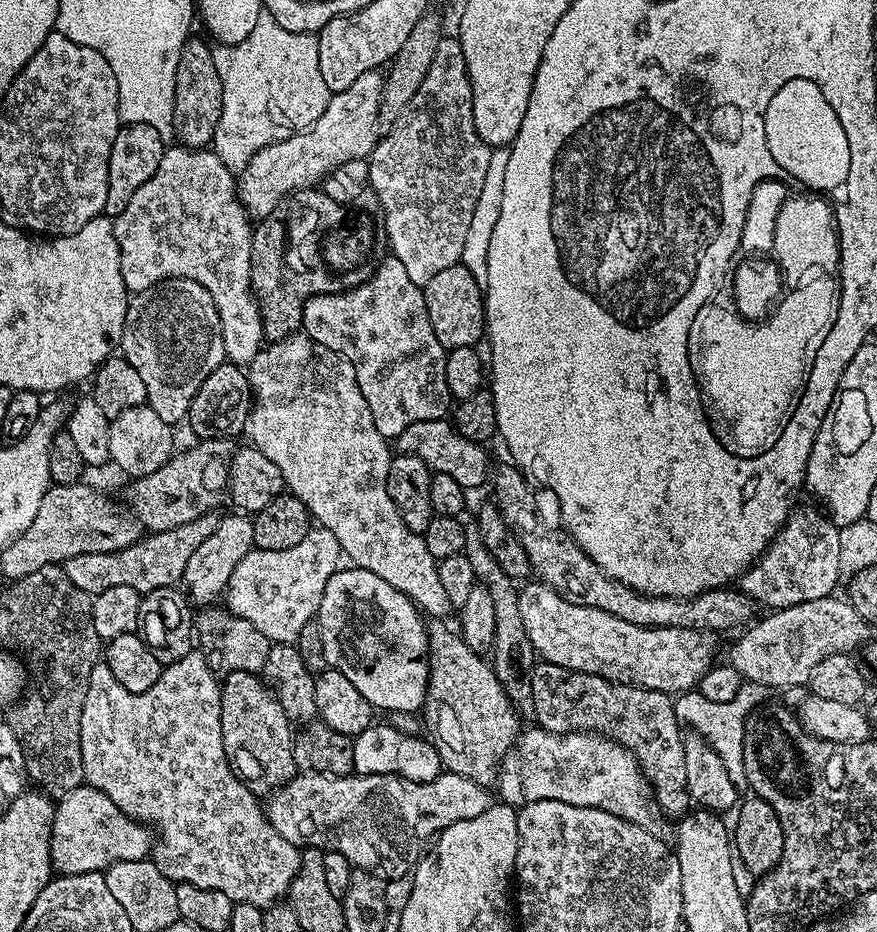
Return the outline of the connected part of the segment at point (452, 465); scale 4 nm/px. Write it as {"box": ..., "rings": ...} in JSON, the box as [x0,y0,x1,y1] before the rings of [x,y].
{"box":[394,419,490,490],"rings":[[[447,419],[414,422],[414,426],[406,426],[406,430],[395,437],[394,448],[399,454],[414,454],[414,458],[422,458],[422,462],[426,462],[433,472],[450,474],[450,478],[454,478],[454,482],[458,482],[458,486],[465,490],[480,488],[483,484],[485,487],[490,476],[487,447],[466,438],[458,431],[455,423]]]}

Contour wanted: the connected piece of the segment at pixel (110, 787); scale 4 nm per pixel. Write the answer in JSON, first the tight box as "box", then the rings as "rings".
{"box":[82,650,301,908],"rings":[[[193,650],[186,654],[178,662],[167,665],[161,671],[158,682],[150,686],[142,694],[134,694],[126,690],[110,674],[110,666],[103,662],[96,664],[94,670],[90,670],[90,686],[86,690],[86,706],[82,706],[82,766],[84,767],[84,778],[91,788],[102,790],[114,806],[118,806],[133,820],[139,820],[141,824],[147,826],[154,833],[154,843],[150,853],[152,863],[166,874],[166,878],[173,884],[189,884],[198,886],[202,890],[218,890],[226,894],[233,904],[249,904],[259,908],[268,908],[271,904],[279,904],[285,899],[294,882],[294,874],[298,874],[300,865],[301,849],[295,844],[286,842],[282,834],[274,830],[274,826],[268,820],[268,813],[262,807],[261,801],[256,793],[249,790],[247,784],[236,774],[235,768],[232,767],[232,761],[226,754],[222,746],[222,720],[220,718],[220,693],[222,691],[221,681],[217,673],[213,672],[212,667],[208,664],[208,657],[199,650]]]}

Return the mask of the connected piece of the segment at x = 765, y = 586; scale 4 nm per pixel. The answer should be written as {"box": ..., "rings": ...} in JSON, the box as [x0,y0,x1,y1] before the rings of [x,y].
{"box":[739,507,842,610],"rings":[[[793,507],[788,513],[787,522],[776,533],[772,543],[755,564],[740,575],[739,591],[745,592],[757,605],[765,604],[768,610],[779,610],[798,606],[802,602],[814,602],[837,591],[836,583],[840,584],[842,580],[839,572],[839,528],[819,507],[816,508]]]}

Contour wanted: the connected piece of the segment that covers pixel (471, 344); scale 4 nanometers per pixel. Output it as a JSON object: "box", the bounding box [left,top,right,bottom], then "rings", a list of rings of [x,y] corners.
{"box":[424,264,485,350],"rings":[[[464,264],[446,266],[435,278],[426,282],[424,301],[426,314],[430,314],[430,326],[434,326],[434,338],[442,342],[445,350],[454,348],[476,348],[485,339],[484,297],[482,286],[474,282],[470,270]]]}

